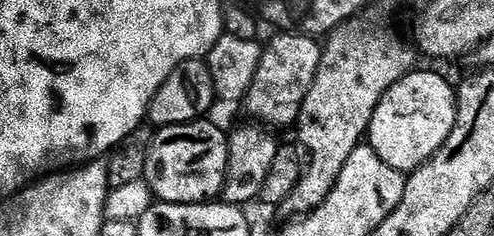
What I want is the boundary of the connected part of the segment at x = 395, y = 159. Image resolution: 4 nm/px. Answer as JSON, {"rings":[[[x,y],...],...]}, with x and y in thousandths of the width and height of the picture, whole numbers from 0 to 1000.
{"rings":[[[840,292],[785,377],[757,466],[745,559],[747,619],[759,627],[785,703],[816,733],[856,708],[907,597],[927,513],[927,407],[911,356],[879,301]]]}

